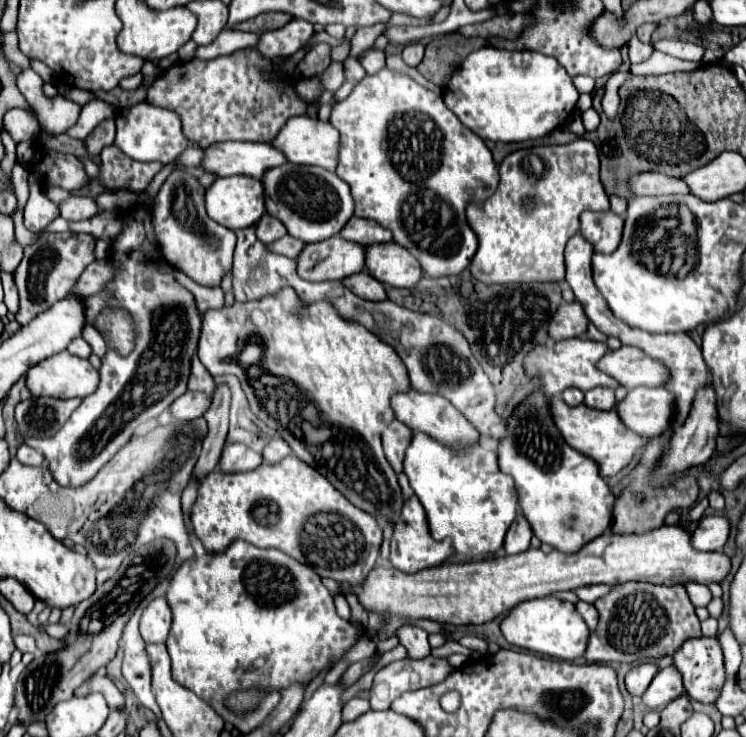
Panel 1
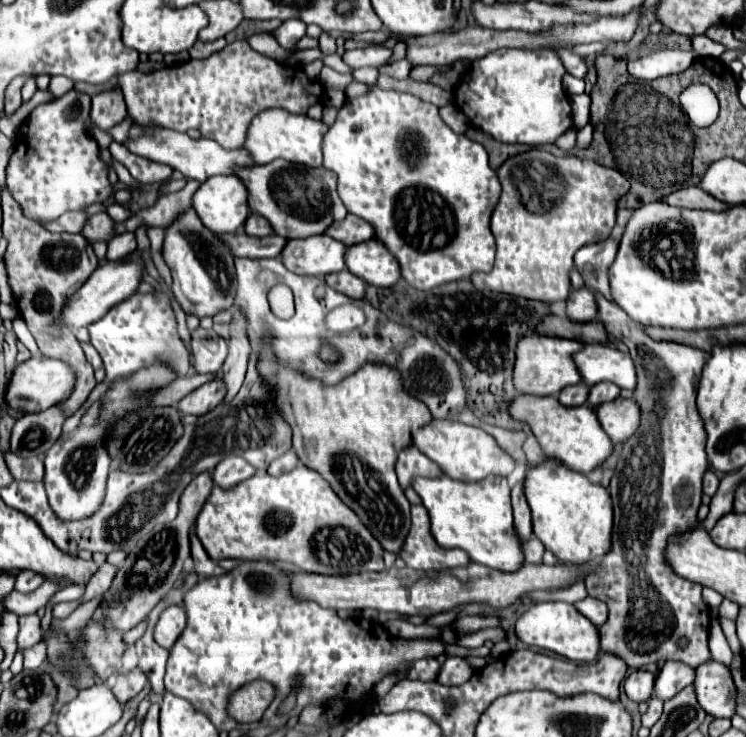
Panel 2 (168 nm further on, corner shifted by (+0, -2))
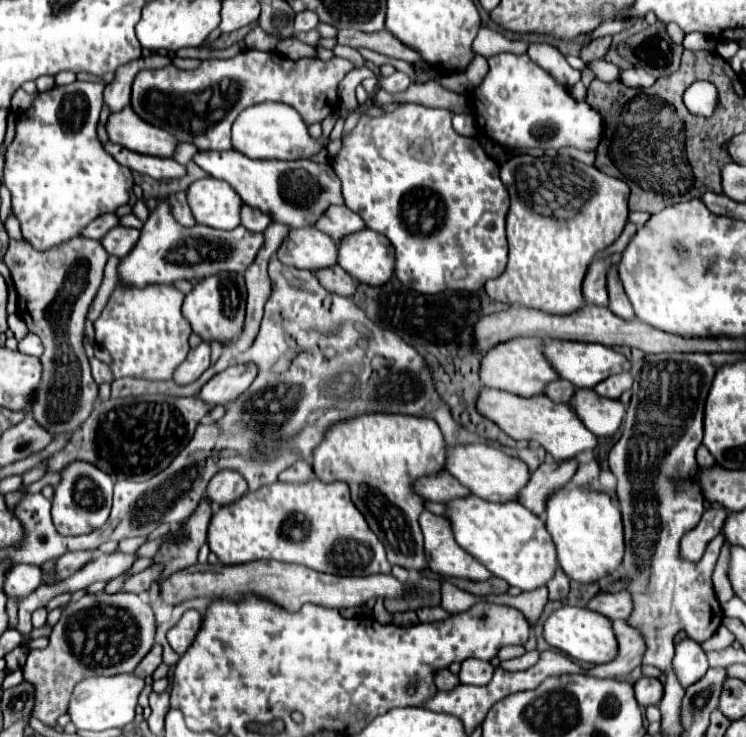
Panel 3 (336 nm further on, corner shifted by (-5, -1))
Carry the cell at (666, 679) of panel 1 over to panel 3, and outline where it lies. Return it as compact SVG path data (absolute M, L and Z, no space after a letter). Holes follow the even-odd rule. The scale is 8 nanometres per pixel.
M683 640L675 648L675 658L673 658L673 672L683 688L689 688L697 680L701 680L707 672L709 664L705 658L705 652L695 640Z

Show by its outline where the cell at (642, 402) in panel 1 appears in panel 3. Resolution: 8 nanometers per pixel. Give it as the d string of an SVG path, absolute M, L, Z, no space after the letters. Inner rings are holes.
M579 388L571 400L577 408L577 416L595 436L613 436L623 424L625 404L621 400L609 400L595 394L595 390Z

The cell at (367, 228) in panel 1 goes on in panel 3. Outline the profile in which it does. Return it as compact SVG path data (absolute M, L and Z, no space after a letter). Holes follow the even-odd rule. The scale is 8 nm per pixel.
M333 206L325 212L325 216L321 216L321 220L315 224L315 228L329 234L335 240L335 244L341 244L341 240L345 236L363 230L365 224L347 206Z

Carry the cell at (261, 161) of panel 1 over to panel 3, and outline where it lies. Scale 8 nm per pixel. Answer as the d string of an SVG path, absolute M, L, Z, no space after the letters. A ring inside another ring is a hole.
M131 108L109 116L107 134L113 144L159 158L173 158L179 144L173 134L141 120Z

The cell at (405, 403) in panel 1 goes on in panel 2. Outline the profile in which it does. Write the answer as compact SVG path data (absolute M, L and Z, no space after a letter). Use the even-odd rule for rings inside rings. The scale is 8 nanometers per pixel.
M432 419L432 423L426 425L424 429L416 429L414 445L420 449L420 453L430 457L450 479L456 481L476 483L486 479L488 475L508 477L516 467L516 461L496 445L492 435L488 435L480 427L472 427L464 423Z

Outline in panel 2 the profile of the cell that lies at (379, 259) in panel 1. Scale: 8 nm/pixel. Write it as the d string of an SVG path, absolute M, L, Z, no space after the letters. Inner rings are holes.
M368 239L358 245L350 245L344 255L346 269L374 287L392 287L400 281L400 265L388 253L382 241Z

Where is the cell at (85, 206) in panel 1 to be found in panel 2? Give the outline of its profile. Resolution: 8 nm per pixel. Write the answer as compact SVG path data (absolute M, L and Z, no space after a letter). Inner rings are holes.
M106 213L92 215L82 233L88 241L110 241L114 237L114 221Z

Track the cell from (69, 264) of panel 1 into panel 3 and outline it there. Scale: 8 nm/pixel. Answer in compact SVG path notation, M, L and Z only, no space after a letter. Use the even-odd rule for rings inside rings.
M77 236L73 240L67 240L59 246L53 246L45 252L37 252L27 240L11 240L9 248L5 252L5 264L11 270L13 284L17 288L19 306L17 312L25 320L29 332L37 334L45 346L45 352L41 356L43 362L43 386L37 390L33 400L33 418L51 430L53 434L73 430L77 428L93 410L93 402L97 398L97 382L91 376L91 366L87 360L87 354L83 350L83 330L85 330L85 318L87 310L103 282L103 268L107 262L107 252L97 240L89 240L83 236Z

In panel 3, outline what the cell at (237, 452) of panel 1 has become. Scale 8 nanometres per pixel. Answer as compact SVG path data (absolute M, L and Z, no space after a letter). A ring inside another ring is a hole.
M229 468L217 472L207 486L207 498L217 506L231 504L239 500L245 492L247 492L245 478L237 470L229 470Z

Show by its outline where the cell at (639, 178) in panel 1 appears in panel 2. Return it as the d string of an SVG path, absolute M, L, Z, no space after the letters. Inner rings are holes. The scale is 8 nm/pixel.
M688 187L688 189L680 189L676 193L670 193L668 197L664 197L666 203L670 205L678 205L678 207L688 207L688 209L708 209L708 211L726 211L730 205L724 201L718 201L714 197L710 197L706 191L702 191L700 187Z

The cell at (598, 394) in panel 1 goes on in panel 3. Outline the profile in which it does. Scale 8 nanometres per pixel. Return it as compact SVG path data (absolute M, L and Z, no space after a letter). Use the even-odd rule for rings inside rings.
M617 374L617 376L609 376L601 384L597 384L595 392L605 398L619 398L625 390L631 388L631 384L633 384L633 380L629 374Z

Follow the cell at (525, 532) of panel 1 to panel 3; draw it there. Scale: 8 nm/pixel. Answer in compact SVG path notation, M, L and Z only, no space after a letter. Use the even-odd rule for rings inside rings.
M565 460L565 462L543 462L529 478L525 488L519 492L519 502L533 512L535 516L543 516L545 512L545 500L547 496L569 484L573 474L577 470L577 460Z

